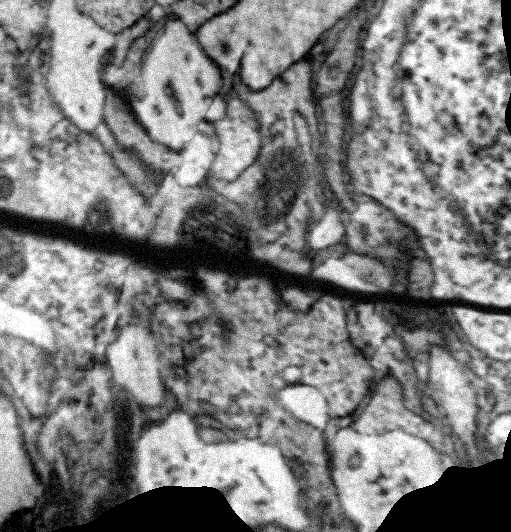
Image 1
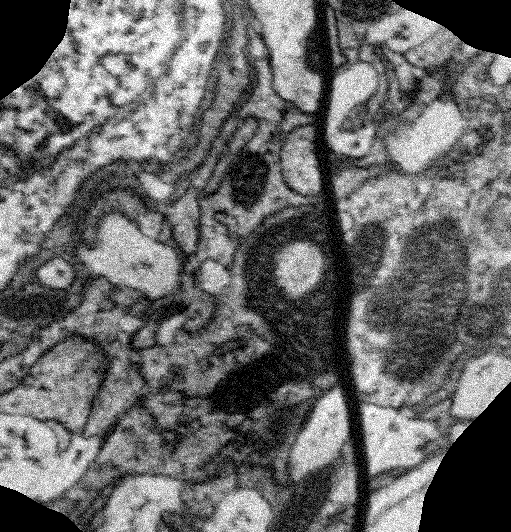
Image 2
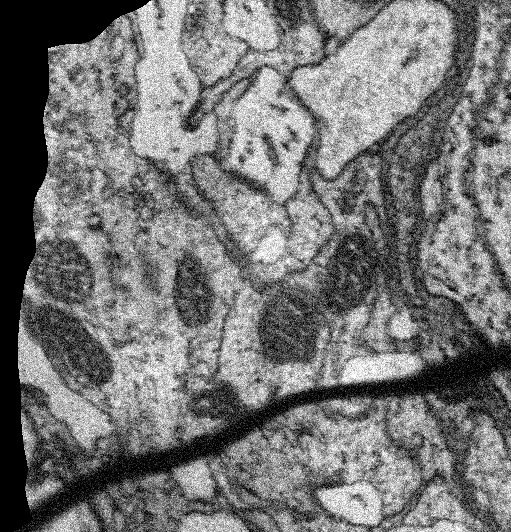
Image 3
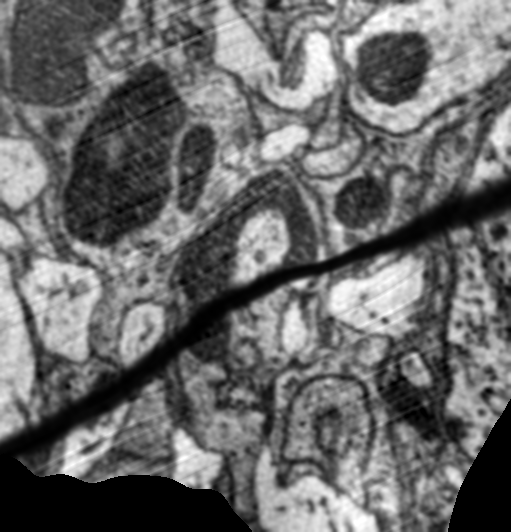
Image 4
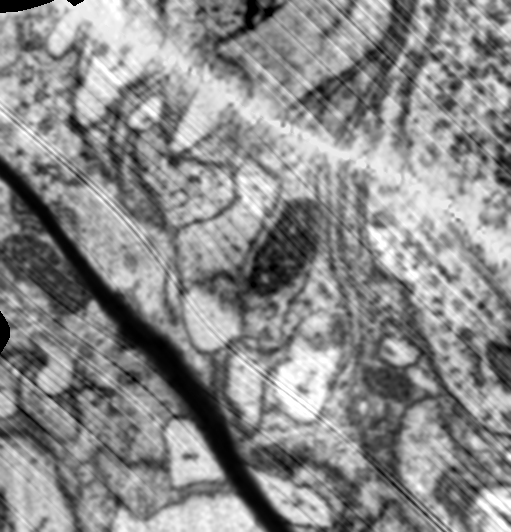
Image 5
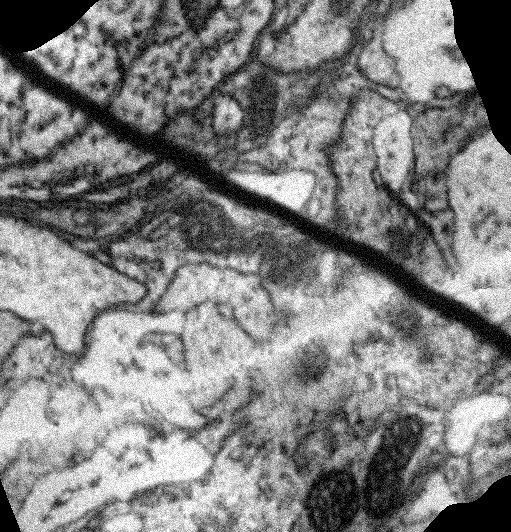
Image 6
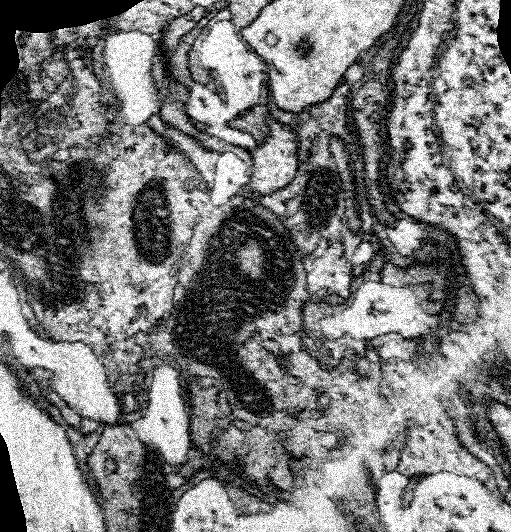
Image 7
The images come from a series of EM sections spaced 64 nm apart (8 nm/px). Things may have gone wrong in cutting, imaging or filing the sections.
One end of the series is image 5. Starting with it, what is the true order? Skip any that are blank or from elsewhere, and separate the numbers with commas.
5, 6, 3, 1, 7, 2, 4

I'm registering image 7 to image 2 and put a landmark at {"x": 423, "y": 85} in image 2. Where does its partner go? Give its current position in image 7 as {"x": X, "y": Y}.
{"x": 161, "y": 29}

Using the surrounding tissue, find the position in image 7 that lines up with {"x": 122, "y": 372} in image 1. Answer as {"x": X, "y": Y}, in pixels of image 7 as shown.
{"x": 154, "y": 445}

